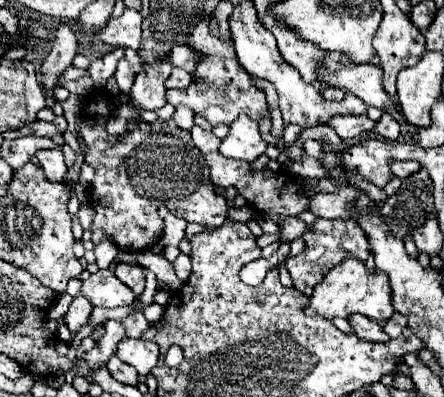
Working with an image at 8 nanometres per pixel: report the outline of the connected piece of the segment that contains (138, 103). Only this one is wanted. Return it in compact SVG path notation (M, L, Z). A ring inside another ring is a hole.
M167 56L167 60L161 60L157 66L149 66L143 64L143 70L139 72L139 76L135 78L135 84L131 88L131 100L133 106L137 108L137 112L143 110L157 110L161 106L165 106L165 80L171 74L171 58Z

